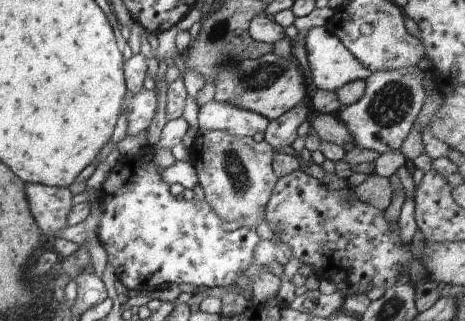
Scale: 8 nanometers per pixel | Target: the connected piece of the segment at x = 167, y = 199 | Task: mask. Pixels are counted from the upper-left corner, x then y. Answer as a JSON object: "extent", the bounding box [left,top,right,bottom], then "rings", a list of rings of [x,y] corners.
{"extent":[96,146,262,291],"rings":[[[150,146],[146,148],[140,148],[138,152],[131,154],[130,156],[122,157],[118,160],[115,166],[112,168],[111,172],[105,177],[105,180],[101,186],[101,198],[99,199],[101,204],[104,204],[105,209],[102,211],[102,215],[98,222],[98,226],[96,228],[96,234],[99,242],[105,248],[107,252],[108,261],[111,262],[111,266],[115,268],[115,276],[118,280],[120,280],[126,288],[130,290],[140,290],[140,291],[153,291],[154,289],[161,286],[161,284],[183,284],[186,282],[187,284],[193,284],[193,286],[197,286],[198,288],[211,288],[211,287],[221,287],[225,288],[225,286],[235,285],[237,280],[239,280],[239,276],[253,264],[253,252],[255,250],[255,246],[261,242],[262,238],[257,234],[257,225],[253,226],[243,226],[238,228],[237,230],[225,230],[223,228],[223,221],[215,211],[211,204],[209,204],[205,199],[204,200],[196,200],[193,199],[191,202],[183,199],[183,196],[174,196],[171,194],[169,190],[170,185],[165,184],[161,178],[163,178],[163,171],[158,171],[158,167],[152,160],[145,160],[147,158],[147,151],[150,149]]]}

